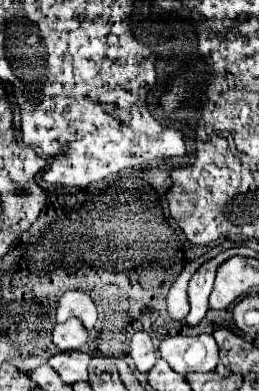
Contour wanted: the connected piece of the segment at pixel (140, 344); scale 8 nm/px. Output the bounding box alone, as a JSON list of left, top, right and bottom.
[130,332,158,372]

